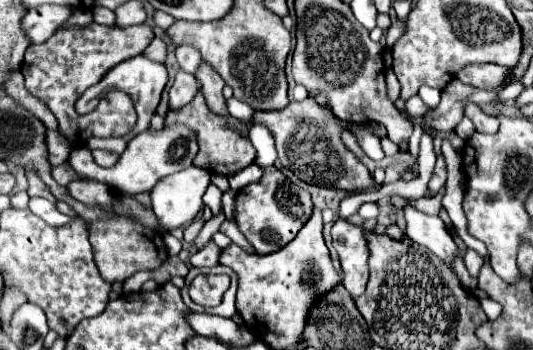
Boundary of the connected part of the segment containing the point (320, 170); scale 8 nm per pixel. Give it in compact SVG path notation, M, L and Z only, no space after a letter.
M305 99L301 103L291 101L281 111L257 111L255 119L249 121L249 125L253 123L263 123L269 127L269 131L275 137L281 165L291 169L301 181L317 187L343 189L349 193L359 193L375 187L369 169L353 153L349 153L347 147L343 147L341 129L333 127L333 123L329 123L325 115L321 115L321 109L317 109L317 105L311 99Z

